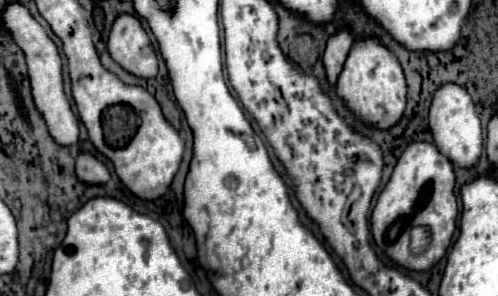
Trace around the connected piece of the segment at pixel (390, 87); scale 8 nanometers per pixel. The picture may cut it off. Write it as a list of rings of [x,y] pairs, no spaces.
[[[376,38],[362,40],[352,46],[344,70],[338,78],[336,94],[344,100],[344,104],[354,112],[360,122],[380,130],[396,126],[406,108],[406,80],[402,68],[396,56]]]

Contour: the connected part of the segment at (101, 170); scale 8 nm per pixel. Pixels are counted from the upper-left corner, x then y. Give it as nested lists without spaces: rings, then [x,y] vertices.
[[[78,156],[76,176],[84,184],[104,184],[110,180],[108,168],[102,162],[98,162],[94,156]]]

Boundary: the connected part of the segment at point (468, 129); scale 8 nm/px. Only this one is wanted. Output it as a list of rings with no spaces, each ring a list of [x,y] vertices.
[[[444,84],[432,100],[430,106],[430,130],[434,136],[436,148],[456,166],[474,168],[482,154],[482,126],[476,116],[472,98],[468,92],[456,84]]]

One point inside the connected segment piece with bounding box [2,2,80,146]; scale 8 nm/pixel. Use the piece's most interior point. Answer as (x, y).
(44, 65)

